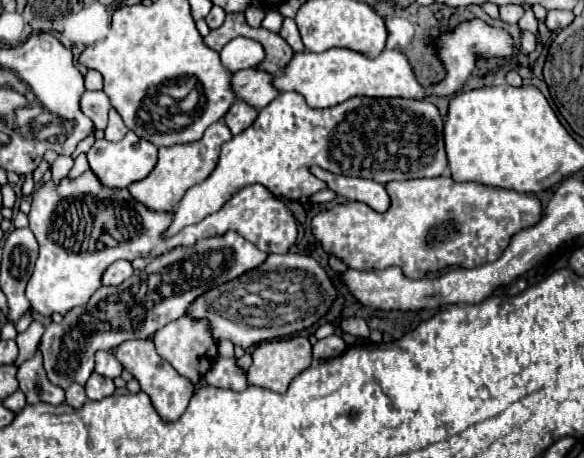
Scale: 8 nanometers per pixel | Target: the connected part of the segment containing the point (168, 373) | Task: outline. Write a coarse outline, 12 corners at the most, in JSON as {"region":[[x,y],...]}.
{"region":[[152,339],[114,355],[138,379],[162,421],[178,421],[194,385],[156,353]]}

